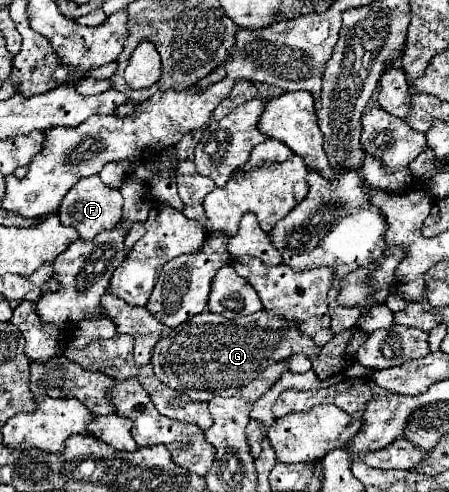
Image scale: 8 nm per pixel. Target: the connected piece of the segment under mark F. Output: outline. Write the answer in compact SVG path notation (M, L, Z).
M98 175L80 179L66 193L66 197L62 199L62 205L58 209L58 219L62 221L62 225L74 227L84 241L94 239L98 233L102 233L106 229L114 229L118 225L120 217L122 217L122 195L120 195L120 191L106 187Z

